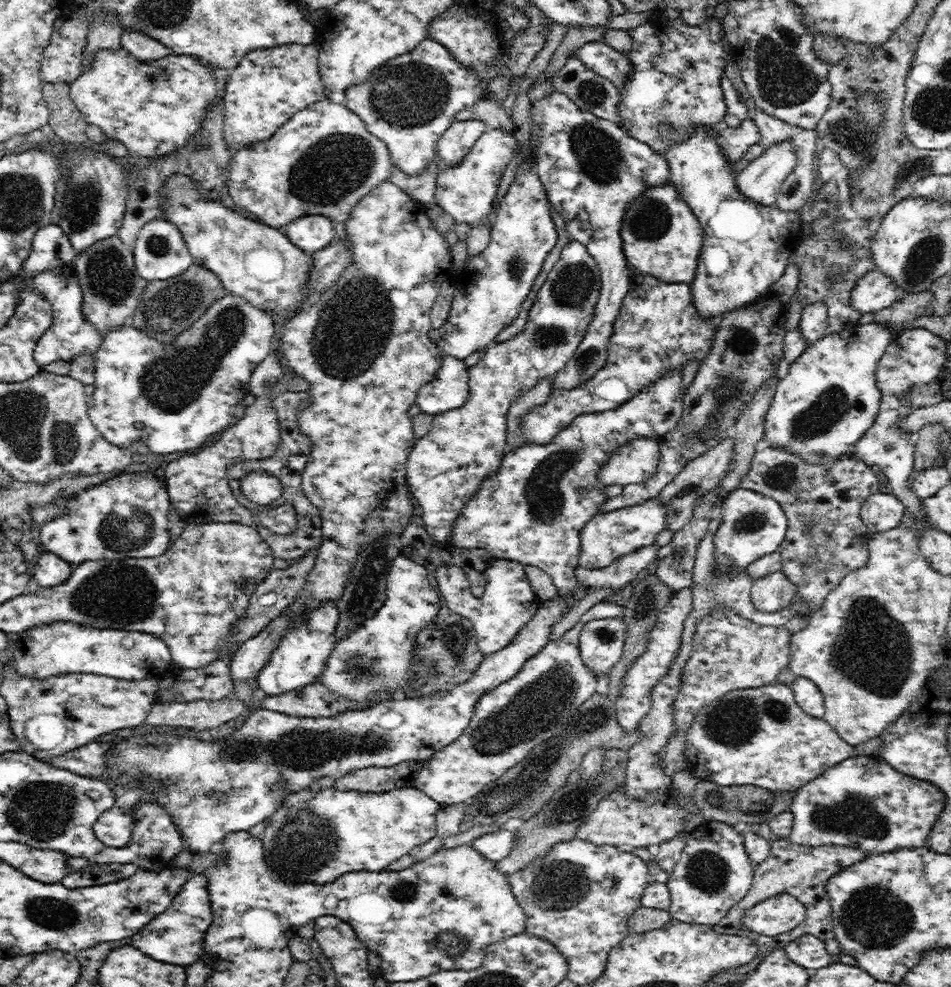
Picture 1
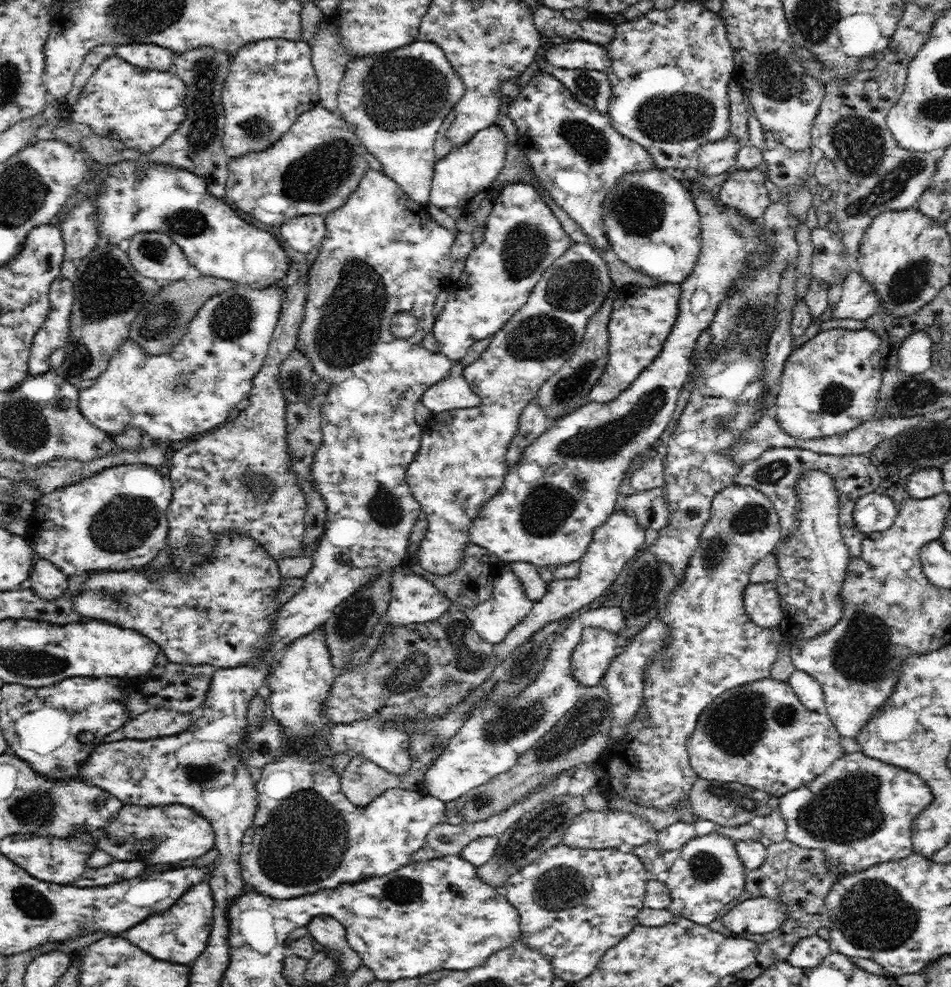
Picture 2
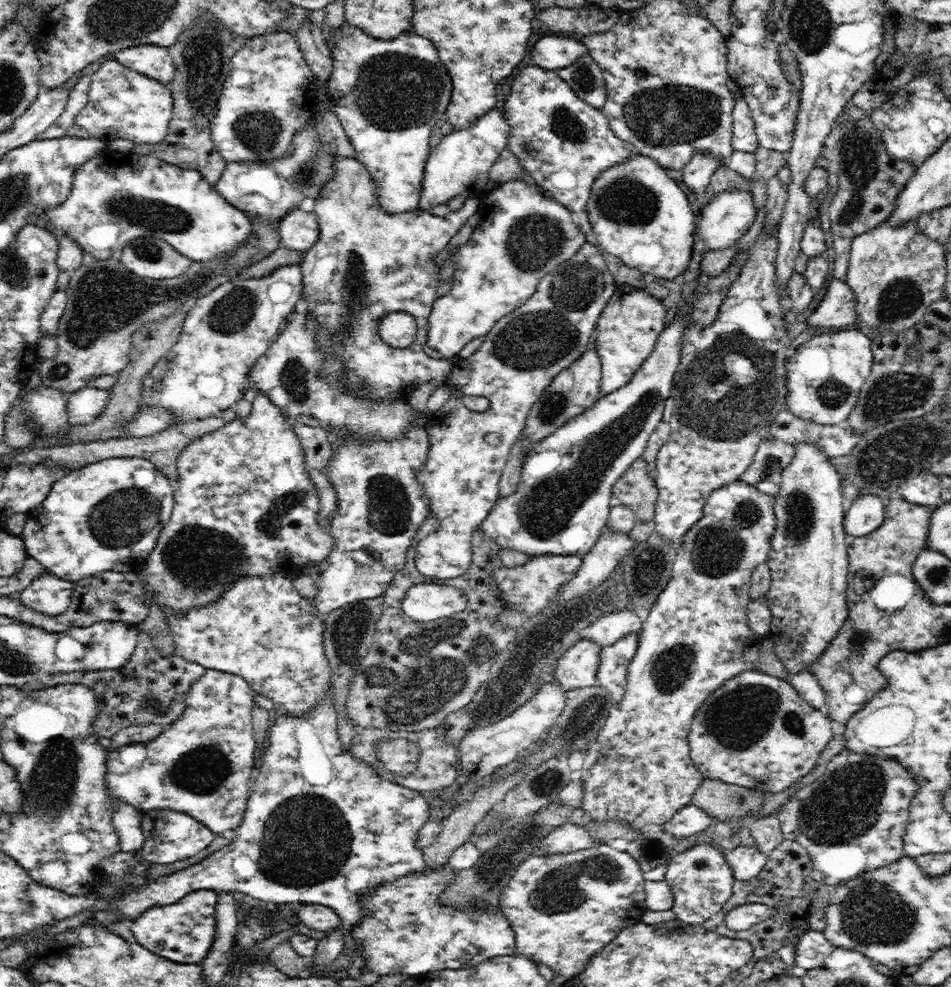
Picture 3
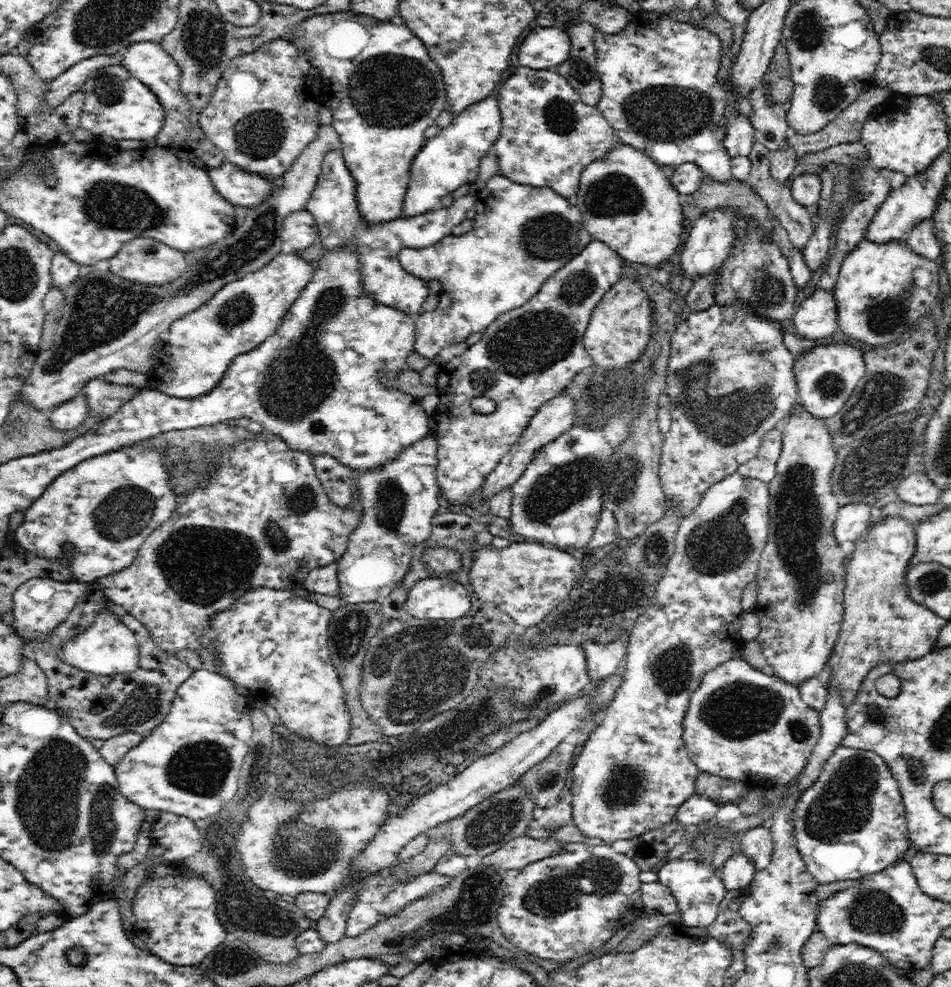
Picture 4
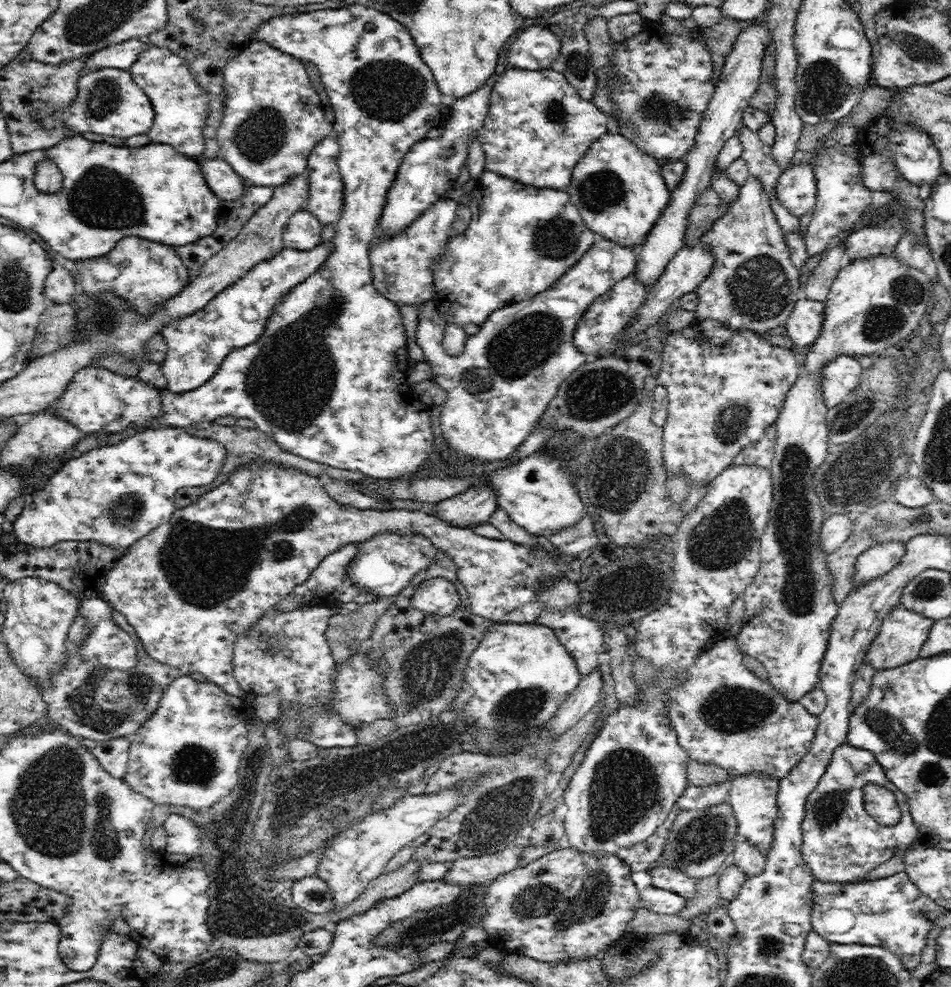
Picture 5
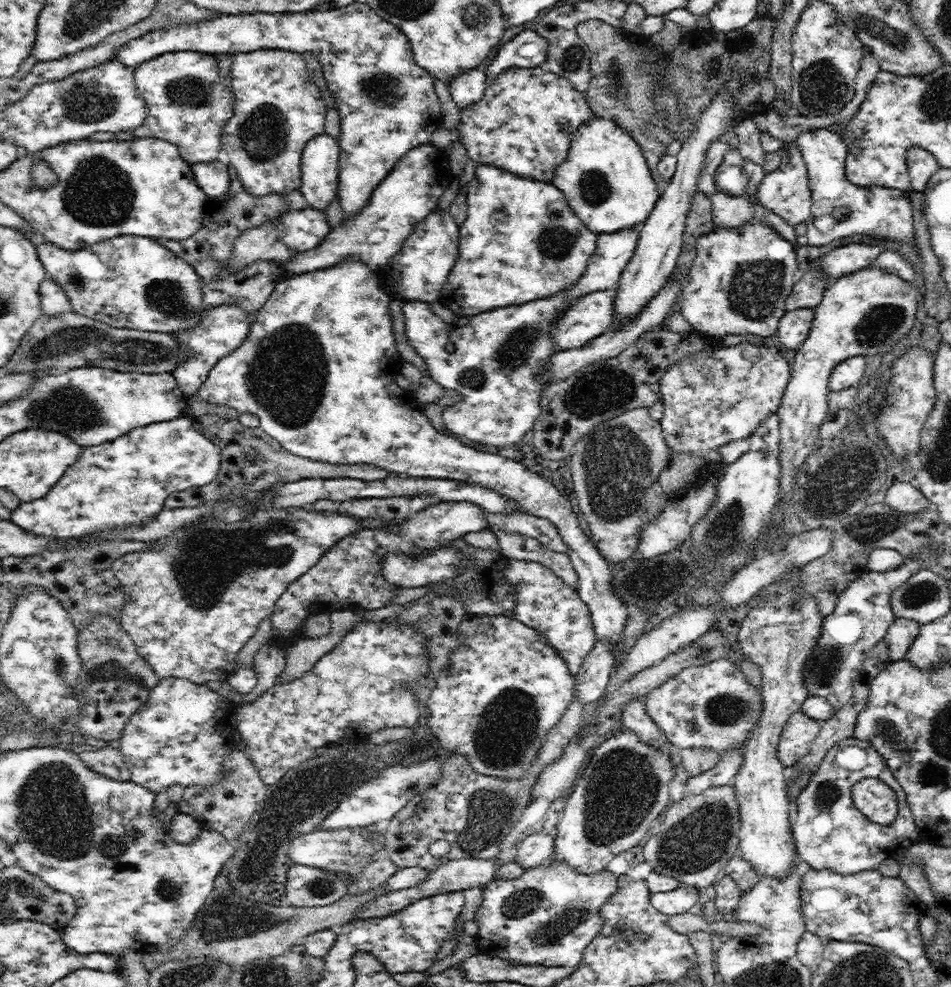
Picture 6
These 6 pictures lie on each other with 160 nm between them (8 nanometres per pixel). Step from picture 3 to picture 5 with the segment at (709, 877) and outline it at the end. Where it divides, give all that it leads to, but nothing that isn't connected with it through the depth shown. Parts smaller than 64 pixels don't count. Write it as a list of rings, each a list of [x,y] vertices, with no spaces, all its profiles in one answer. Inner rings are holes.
[[[661,864],[653,866],[649,873],[655,888],[674,892],[687,901],[694,899],[697,894],[697,880],[676,868],[668,868]]]

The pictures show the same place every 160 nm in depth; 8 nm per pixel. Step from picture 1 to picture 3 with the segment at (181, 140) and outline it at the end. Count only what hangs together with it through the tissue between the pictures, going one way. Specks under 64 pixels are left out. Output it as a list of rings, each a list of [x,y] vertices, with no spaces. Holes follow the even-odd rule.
[[[110,59],[102,63],[98,70],[91,74],[88,96],[86,106],[75,118],[75,124],[86,128],[90,136],[107,142],[115,138],[124,138],[136,144],[158,144],[166,138],[173,110],[170,86],[165,86],[156,79],[140,74],[120,64],[116,59]]]

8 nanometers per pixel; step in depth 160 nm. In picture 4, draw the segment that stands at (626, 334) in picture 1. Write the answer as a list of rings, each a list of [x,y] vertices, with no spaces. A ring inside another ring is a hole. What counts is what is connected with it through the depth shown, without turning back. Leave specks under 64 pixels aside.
[[[622,276],[596,304],[584,332],[583,345],[593,364],[606,372],[626,368],[640,359],[650,339],[652,324],[651,298],[643,286],[633,278]]]

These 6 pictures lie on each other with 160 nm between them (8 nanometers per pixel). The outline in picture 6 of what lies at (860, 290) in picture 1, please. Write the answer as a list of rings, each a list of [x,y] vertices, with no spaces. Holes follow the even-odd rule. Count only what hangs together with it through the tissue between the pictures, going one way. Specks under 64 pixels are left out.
[[[810,308],[786,311],[778,322],[775,338],[786,348],[800,348],[809,334],[813,318],[814,312]]]

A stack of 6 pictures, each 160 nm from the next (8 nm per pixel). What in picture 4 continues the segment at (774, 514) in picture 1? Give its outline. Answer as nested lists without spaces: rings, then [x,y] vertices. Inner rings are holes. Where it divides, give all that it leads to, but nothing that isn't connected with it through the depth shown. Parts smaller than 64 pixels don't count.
[[[738,472],[730,476],[724,476],[722,480],[711,484],[706,490],[700,505],[689,515],[682,518],[680,526],[674,538],[674,552],[666,564],[666,572],[658,584],[656,590],[656,602],[650,606],[650,610],[642,613],[635,619],[634,628],[631,628],[627,640],[627,656],[623,665],[623,681],[616,691],[614,698],[608,708],[599,717],[597,726],[591,731],[585,741],[585,745],[579,755],[576,756],[576,763],[572,769],[572,823],[590,838],[601,838],[602,840],[614,842],[615,840],[629,839],[630,837],[644,834],[649,830],[660,828],[668,824],[677,814],[678,807],[696,793],[695,784],[698,778],[699,768],[689,757],[686,748],[682,726],[682,720],[690,702],[690,694],[698,688],[702,682],[702,676],[706,672],[716,668],[718,664],[724,664],[726,660],[743,654],[746,641],[740,636],[742,610],[742,593],[744,589],[754,581],[759,567],[759,558],[767,542],[769,530],[769,485],[764,484],[757,478],[745,478]]]

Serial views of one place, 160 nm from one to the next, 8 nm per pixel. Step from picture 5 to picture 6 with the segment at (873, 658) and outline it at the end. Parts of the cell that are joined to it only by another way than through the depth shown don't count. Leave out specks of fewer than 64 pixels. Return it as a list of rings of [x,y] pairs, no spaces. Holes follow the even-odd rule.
[[[894,617],[893,623],[887,630],[885,641],[890,649],[892,662],[906,659],[910,646],[920,630],[921,624],[912,619]]]

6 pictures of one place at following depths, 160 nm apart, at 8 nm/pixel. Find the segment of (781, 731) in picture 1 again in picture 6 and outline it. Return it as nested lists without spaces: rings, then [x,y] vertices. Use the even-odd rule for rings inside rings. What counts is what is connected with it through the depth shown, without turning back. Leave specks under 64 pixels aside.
[[[716,659],[702,666],[690,665],[664,684],[644,696],[644,707],[650,718],[663,730],[676,749],[706,747],[726,754],[732,748],[747,744],[762,712],[761,688],[748,684],[740,665],[728,659]],[[798,710],[786,721],[777,746],[777,757],[785,767],[796,764],[809,753],[809,748],[818,736],[820,722]]]

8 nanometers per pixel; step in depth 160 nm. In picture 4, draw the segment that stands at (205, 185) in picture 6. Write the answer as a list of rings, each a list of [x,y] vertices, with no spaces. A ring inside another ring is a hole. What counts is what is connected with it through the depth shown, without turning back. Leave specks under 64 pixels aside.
[[[227,160],[216,169],[208,172],[216,190],[228,202],[245,208],[252,208],[264,202],[279,180],[264,179],[258,173],[247,172]]]

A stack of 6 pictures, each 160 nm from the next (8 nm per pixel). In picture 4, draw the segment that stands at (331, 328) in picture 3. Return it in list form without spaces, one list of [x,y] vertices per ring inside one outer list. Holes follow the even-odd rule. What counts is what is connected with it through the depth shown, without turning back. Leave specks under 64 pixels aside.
[[[332,148],[322,160],[321,172],[305,209],[316,220],[319,238],[326,251],[334,250],[342,244],[351,244],[355,248],[359,254],[359,271],[366,296],[384,306],[397,308],[416,317],[429,295],[429,281],[406,272],[399,261],[399,252],[403,248],[421,249],[438,244],[452,232],[454,226],[458,226],[466,218],[466,212],[474,203],[475,197],[468,193],[468,196],[456,199],[448,208],[442,207],[421,215],[400,216],[388,222],[368,225],[358,211],[354,177],[344,163],[343,152]]]

